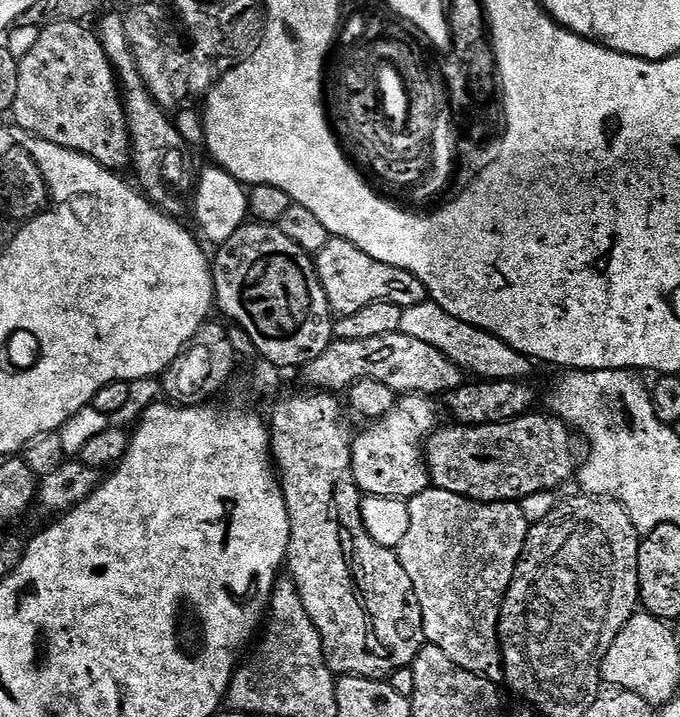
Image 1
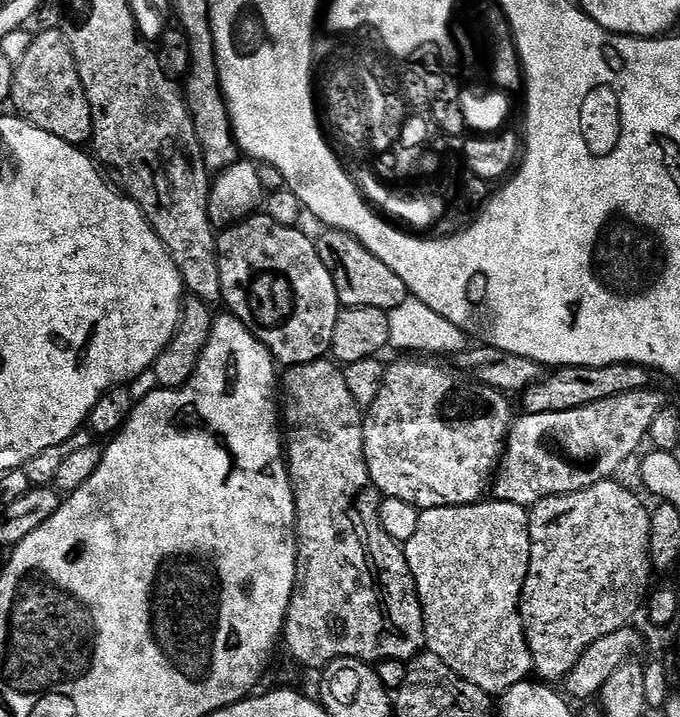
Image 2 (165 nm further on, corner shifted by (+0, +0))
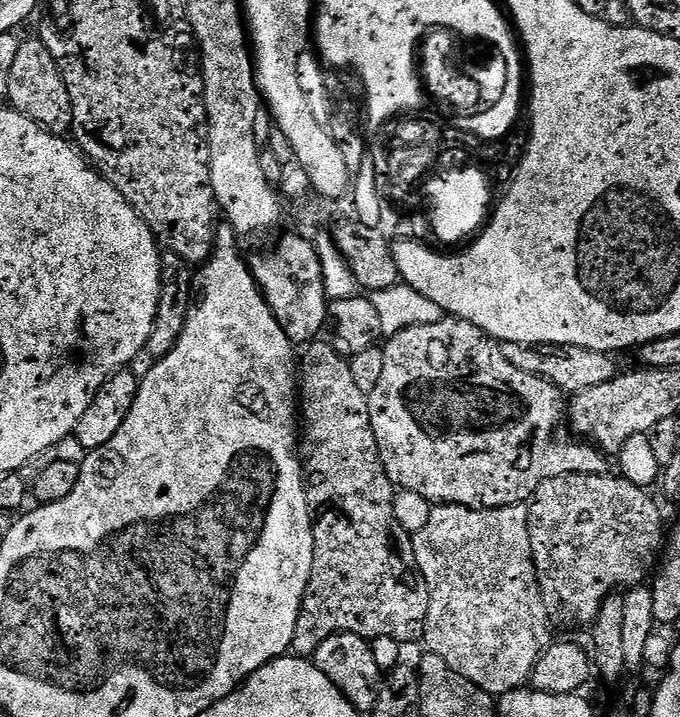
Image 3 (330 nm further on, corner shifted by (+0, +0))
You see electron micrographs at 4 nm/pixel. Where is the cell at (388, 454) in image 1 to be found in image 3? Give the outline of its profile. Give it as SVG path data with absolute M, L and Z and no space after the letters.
M441 318L438 322L434 322L430 326L416 326L407 328L398 334L387 337L386 343L383 345L383 350L384 361L382 362L382 378L378 382L378 386L374 386L374 390L366 397L366 399L368 401L368 413L370 414L370 426L372 427L374 438L376 439L376 449L380 455L380 461L384 467L384 473L386 473L388 479L392 481L393 485L395 485L397 489L418 494L422 497L423 500L428 501L428 503L433 506L456 504L460 508L487 510L489 508L505 508L511 504L522 504L531 501L532 497L536 495L537 490L540 489L541 484L544 484L547 480L558 478L559 476L598 476L605 471L605 455L598 451L595 447L589 446L584 442L576 442L580 444L559 444L559 442L556 441L556 427L559 426L560 420L562 424L562 421L566 416L566 400L562 393L560 393L555 386L549 383L548 380L542 380L537 376L531 376L530 374L526 374L525 372L518 370L514 366L510 366L508 360L504 357L504 348L501 347L497 341L493 340L491 336L484 335L483 332L477 330L476 327L466 322L465 320L458 320L455 318Z

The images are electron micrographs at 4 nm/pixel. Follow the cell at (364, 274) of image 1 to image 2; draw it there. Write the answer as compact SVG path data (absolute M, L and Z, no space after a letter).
M328 228L316 241L316 249L318 258L322 258L326 270L330 270L334 278L334 290L338 290L338 298L343 307L374 306L389 313L409 299L406 282L402 282L402 278L398 278L398 274L394 274L386 262L374 258L374 254L370 254L370 250L366 250L366 246L359 244L350 233Z

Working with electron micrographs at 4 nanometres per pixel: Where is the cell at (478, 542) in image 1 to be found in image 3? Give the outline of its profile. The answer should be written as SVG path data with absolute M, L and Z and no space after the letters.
M456 504L433 507L430 522L411 537L415 571L429 596L428 617L422 644L431 655L442 658L450 670L493 698L501 698L529 683L538 658L553 639L548 629L549 609L540 595L532 561L528 504L473 510Z

